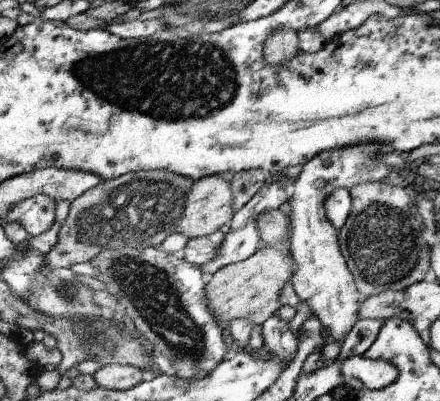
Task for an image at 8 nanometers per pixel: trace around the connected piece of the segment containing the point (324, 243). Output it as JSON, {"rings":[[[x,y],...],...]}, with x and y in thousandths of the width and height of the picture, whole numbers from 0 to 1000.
{"rings":[[[816,359],[814,364],[784,364],[768,374],[732,377],[695,401],[686,411],[684,429],[668,446],[659,466],[659,484],[655,501],[657,526],[657,571],[659,586],[655,591],[652,628],[668,651],[668,678],[659,691],[661,716],[686,753],[702,768],[702,776],[714,786],[727,815],[739,825],[748,825],[745,845],[739,855],[761,850],[775,858],[789,828],[795,825],[800,810],[814,798],[816,751],[823,746],[820,733],[811,728],[811,716],[802,703],[802,688],[789,671],[784,648],[770,621],[768,608],[768,574],[764,574],[739,541],[736,501],[743,489],[761,469],[789,469],[816,454],[873,451],[884,431],[886,419],[868,401],[857,401],[857,382],[884,379],[882,369],[864,364],[861,359]]]}

